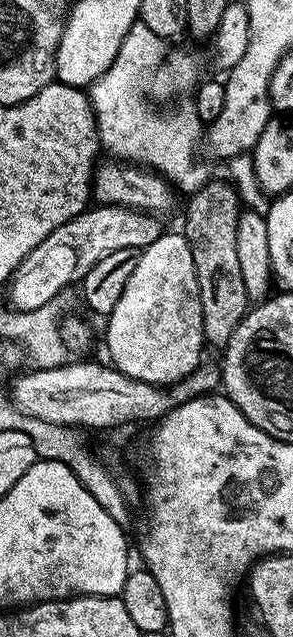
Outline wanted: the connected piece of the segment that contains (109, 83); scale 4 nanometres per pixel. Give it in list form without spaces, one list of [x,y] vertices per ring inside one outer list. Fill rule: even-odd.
[[[135,22],[129,29],[129,33],[125,33],[125,41],[121,41],[121,49],[117,53],[115,63],[109,65],[109,69],[105,69],[105,73],[101,77],[97,77],[89,88],[89,98],[91,108],[95,114],[95,124],[99,130],[99,145],[104,152],[107,151],[112,160],[138,165],[144,169],[150,169],[157,175],[162,175],[164,179],[170,181],[176,188],[179,187],[184,193],[196,191],[198,187],[207,184],[209,172],[203,163],[195,163],[195,146],[200,146],[201,136],[204,134],[204,124],[199,122],[197,113],[195,112],[194,102],[187,101],[180,105],[176,111],[158,111],[152,100],[139,92],[139,71],[147,70],[148,73],[154,72],[163,62],[169,51],[168,40],[157,37],[157,33],[153,33],[153,29],[149,29],[149,25]]]

